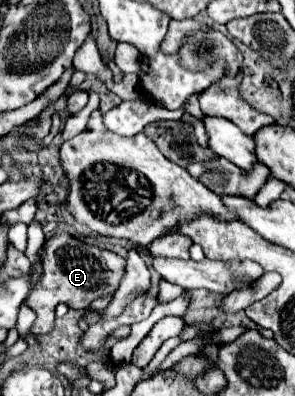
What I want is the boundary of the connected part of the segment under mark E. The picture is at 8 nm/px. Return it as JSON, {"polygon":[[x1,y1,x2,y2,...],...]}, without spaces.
{"polygon":[[58,230,52,238,44,242,42,266,44,266,44,274,36,284,36,288,26,298,26,304,36,312,36,322,30,328,34,336,52,332,54,308,58,304,66,304,72,310,90,308,90,304,96,298,114,294,122,280,122,272,126,272,126,260,122,256,110,250,100,250,92,244,84,244,72,236,66,236,66,232,62,230]]}

